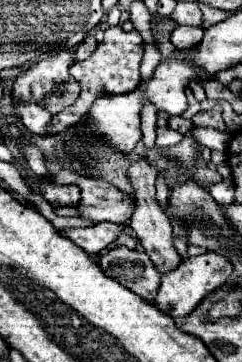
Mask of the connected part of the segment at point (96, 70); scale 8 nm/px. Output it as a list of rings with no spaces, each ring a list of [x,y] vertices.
[[[121,26],[107,28],[105,30],[105,40],[99,42],[99,46],[91,54],[91,58],[87,58],[83,62],[75,62],[69,68],[71,76],[81,84],[81,96],[73,105],[52,117],[51,124],[47,127],[47,134],[51,136],[61,134],[68,127],[76,124],[83,112],[84,115],[89,112],[93,100],[99,96],[101,88],[111,92],[111,94],[127,94],[127,92],[135,90],[135,86],[139,86],[139,82],[141,82],[139,64],[141,64],[141,58],[143,58],[143,48],[145,48],[145,42],[143,42],[143,38],[137,30],[125,32]]]

